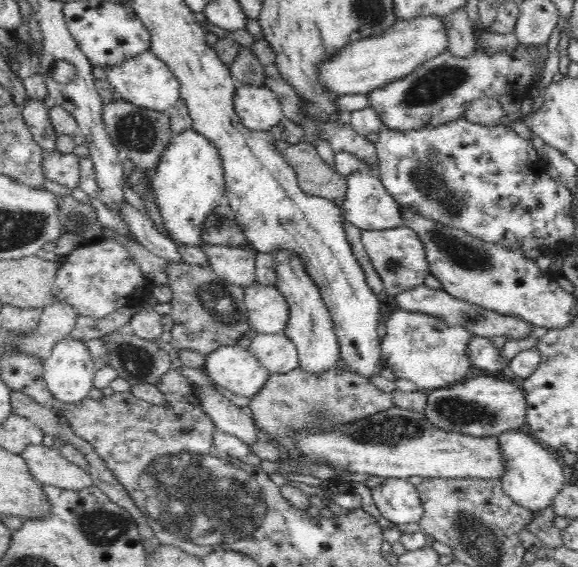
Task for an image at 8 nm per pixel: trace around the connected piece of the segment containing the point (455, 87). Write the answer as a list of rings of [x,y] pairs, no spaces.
[[[520,41],[512,51],[496,51],[496,53],[484,53],[482,45],[476,43],[472,55],[468,57],[456,57],[450,49],[444,49],[444,53],[420,63],[410,75],[404,75],[400,79],[392,79],[392,83],[386,83],[384,87],[376,87],[366,95],[368,107],[376,111],[378,119],[382,121],[384,129],[390,131],[424,131],[424,129],[438,129],[450,123],[456,123],[460,119],[466,119],[468,107],[482,97],[500,99],[500,97],[512,97],[516,101],[528,99],[530,89],[534,87],[540,73],[544,73],[546,61],[550,57],[550,49],[546,47],[530,47],[522,45]]]

